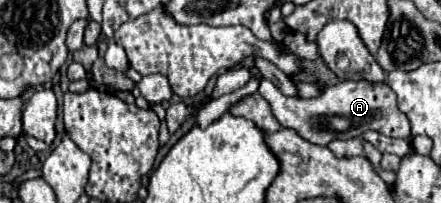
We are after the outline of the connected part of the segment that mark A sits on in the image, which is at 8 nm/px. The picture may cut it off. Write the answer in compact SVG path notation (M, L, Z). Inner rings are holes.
M260 77L258 93L270 103L274 117L282 127L294 129L302 139L328 145L332 139L340 137L342 141L356 139L364 131L380 131L388 137L410 137L410 123L408 117L396 105L396 93L388 87L388 83L368 83L366 79L358 81L340 81L334 87L324 89L320 97L314 99L300 99L300 97L286 97L278 91L278 87Z

